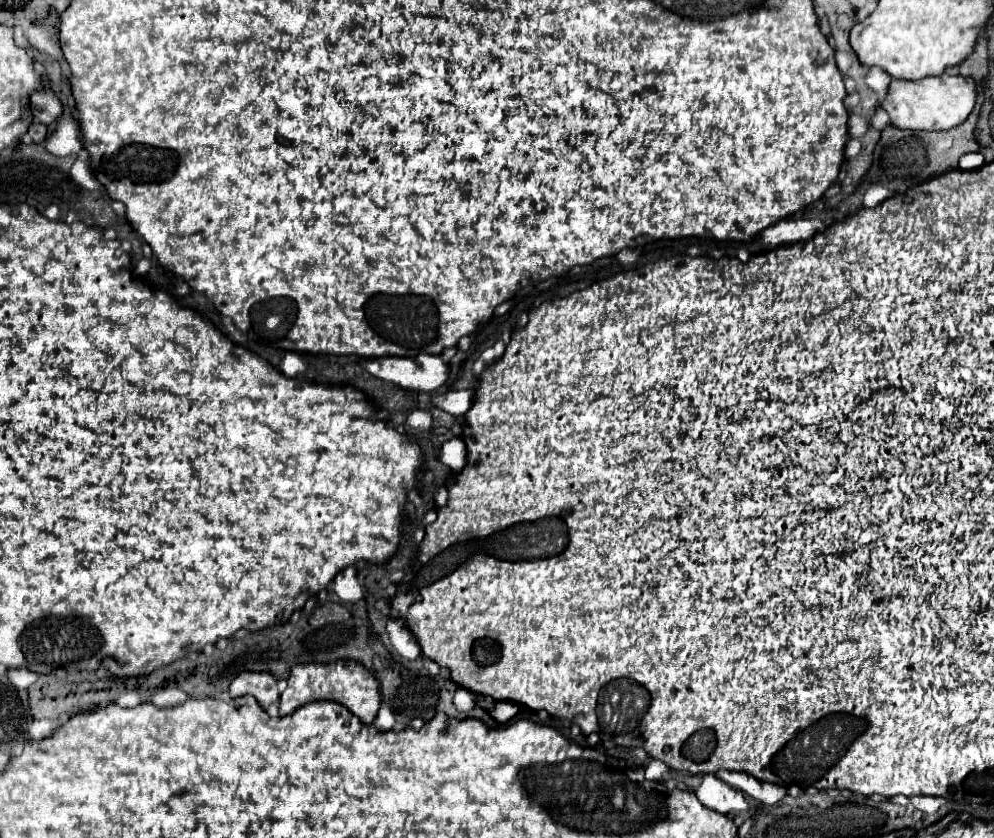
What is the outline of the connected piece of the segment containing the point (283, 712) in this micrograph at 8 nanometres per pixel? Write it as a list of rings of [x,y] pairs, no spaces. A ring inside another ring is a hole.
[[[339,660],[339,662],[327,662],[327,664],[319,664],[319,662],[295,664],[291,668],[287,688],[279,700],[279,716],[287,716],[295,712],[299,706],[315,700],[339,702],[347,706],[361,722],[371,724],[381,704],[381,684],[371,670],[367,670],[361,662],[355,662],[355,660]]]

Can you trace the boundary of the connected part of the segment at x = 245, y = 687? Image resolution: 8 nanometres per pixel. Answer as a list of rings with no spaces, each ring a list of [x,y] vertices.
[[[241,672],[229,686],[231,698],[241,698],[241,696],[253,696],[261,708],[267,708],[269,704],[279,700],[279,688],[277,688],[277,678],[269,672]]]

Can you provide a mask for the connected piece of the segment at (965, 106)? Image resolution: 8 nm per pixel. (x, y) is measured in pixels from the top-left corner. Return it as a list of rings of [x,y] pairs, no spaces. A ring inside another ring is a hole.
[[[929,76],[923,80],[893,80],[881,108],[889,114],[893,126],[907,130],[949,130],[959,126],[975,108],[977,84],[965,76]]]

